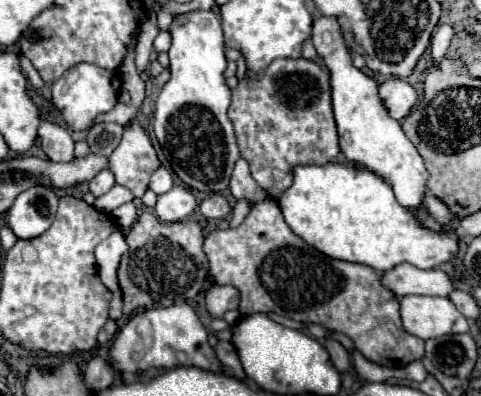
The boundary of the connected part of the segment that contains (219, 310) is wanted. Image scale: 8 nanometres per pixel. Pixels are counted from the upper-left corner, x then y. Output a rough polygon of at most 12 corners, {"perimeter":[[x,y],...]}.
{"perimeter":[[211,286],[205,294],[207,310],[221,318],[239,308],[233,286]]}

